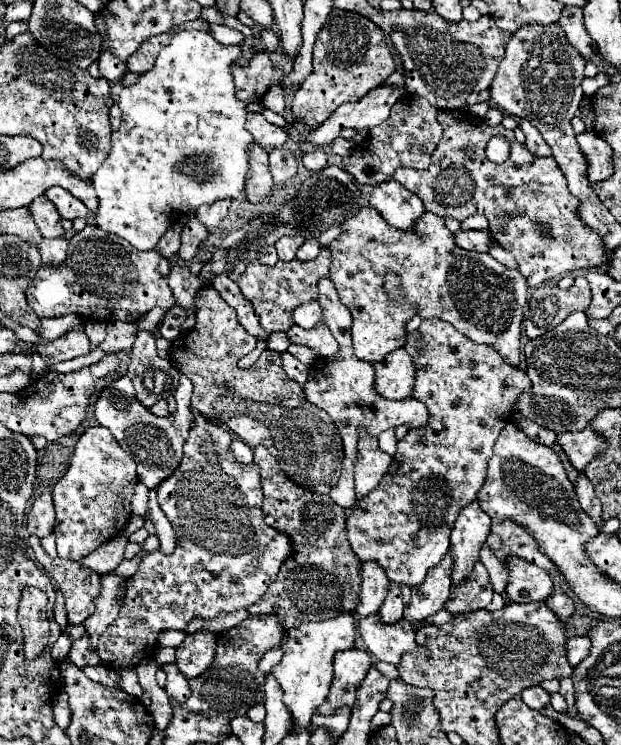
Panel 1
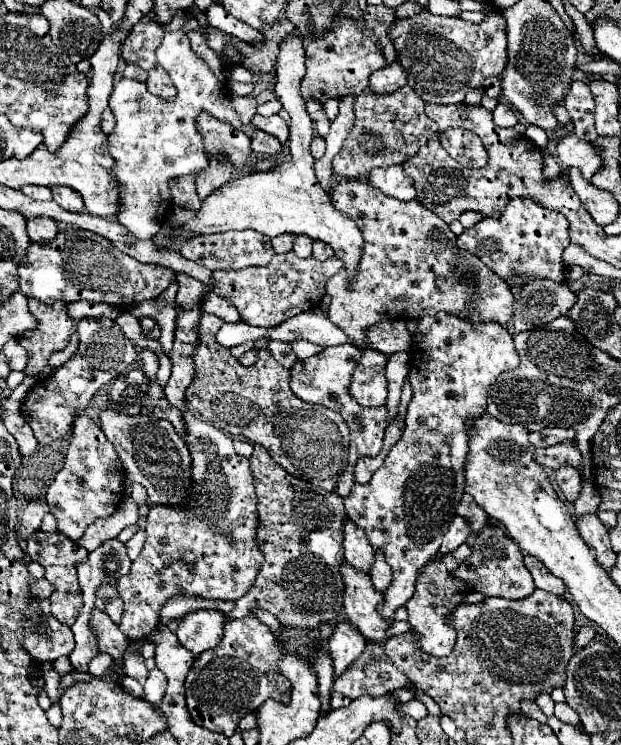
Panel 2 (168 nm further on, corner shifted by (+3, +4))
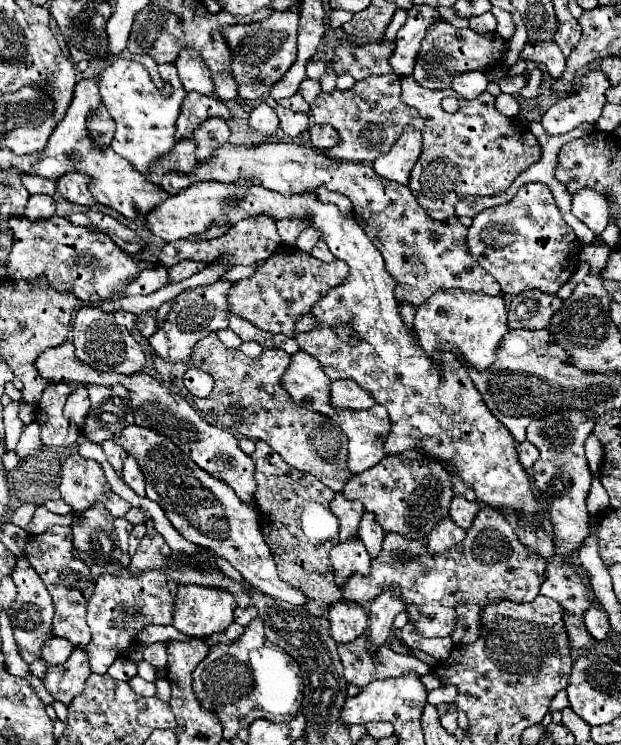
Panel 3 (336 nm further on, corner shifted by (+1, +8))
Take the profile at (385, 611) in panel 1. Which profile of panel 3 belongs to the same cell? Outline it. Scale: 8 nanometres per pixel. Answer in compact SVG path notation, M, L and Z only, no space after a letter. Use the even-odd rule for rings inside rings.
M364 511L362 515L362 523L358 527L358 537L362 539L362 543L366 545L370 557L376 557L382 549L382 539L384 539L384 531L382 527L378 527L376 519L374 519L374 513L370 511Z

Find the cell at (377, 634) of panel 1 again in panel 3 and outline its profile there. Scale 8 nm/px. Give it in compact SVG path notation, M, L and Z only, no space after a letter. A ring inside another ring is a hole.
M348 539L344 543L338 543L330 551L330 563L334 567L336 585L344 585L346 579L352 573L370 573L370 555L366 547L362 547L360 539Z

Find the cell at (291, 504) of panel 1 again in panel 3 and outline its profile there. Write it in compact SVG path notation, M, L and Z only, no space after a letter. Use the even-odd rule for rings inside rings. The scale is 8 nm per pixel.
M256 441L256 451L252 453L256 461L256 507L260 511L260 529L274 555L278 573L284 581L306 593L306 609L316 617L326 617L328 607L342 599L334 583L334 571L330 567L328 553L338 543L338 519L330 513L330 501L334 491L320 483L314 475L292 469L282 463L268 443Z

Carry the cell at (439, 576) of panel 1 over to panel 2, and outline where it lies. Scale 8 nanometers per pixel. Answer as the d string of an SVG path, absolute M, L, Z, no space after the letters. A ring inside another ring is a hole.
M454 517L454 521L450 523L448 533L444 535L442 547L440 547L440 551L436 555L448 555L448 551L454 551L456 547L460 547L466 541L468 533L470 533L470 529L468 529L466 521L462 517Z

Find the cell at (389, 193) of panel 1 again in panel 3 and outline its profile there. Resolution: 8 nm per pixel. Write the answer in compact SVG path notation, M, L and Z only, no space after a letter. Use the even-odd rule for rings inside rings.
M406 127L406 131L398 137L394 147L374 161L374 171L384 179L408 185L410 171L418 161L420 153L422 153L420 131L414 131L414 127Z

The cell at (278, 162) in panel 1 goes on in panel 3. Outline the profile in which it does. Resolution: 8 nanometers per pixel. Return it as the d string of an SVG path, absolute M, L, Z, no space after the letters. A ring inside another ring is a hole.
M264 101L258 103L250 113L250 127L262 135L274 135L278 129L278 115Z

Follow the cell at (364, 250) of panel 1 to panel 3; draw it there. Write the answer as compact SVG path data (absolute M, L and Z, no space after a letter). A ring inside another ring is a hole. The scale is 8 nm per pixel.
M224 143L210 159L206 159L206 163L198 163L194 175L178 175L176 171L170 171L170 175L162 179L162 189L176 195L180 189L186 189L198 181L230 183L238 177L254 179L266 189L278 193L316 191L318 187L326 187L328 191L346 195L354 205L356 223L378 247L388 273L396 279L398 285L394 293L400 303L408 301L420 307L424 299L438 289L446 291L452 287L460 287L464 291L482 291L486 295L502 295L498 281L472 259L466 247L468 229L458 221L458 217L446 221L426 217L406 185L382 179L368 163L338 163L338 159L326 157L316 147L300 143Z

